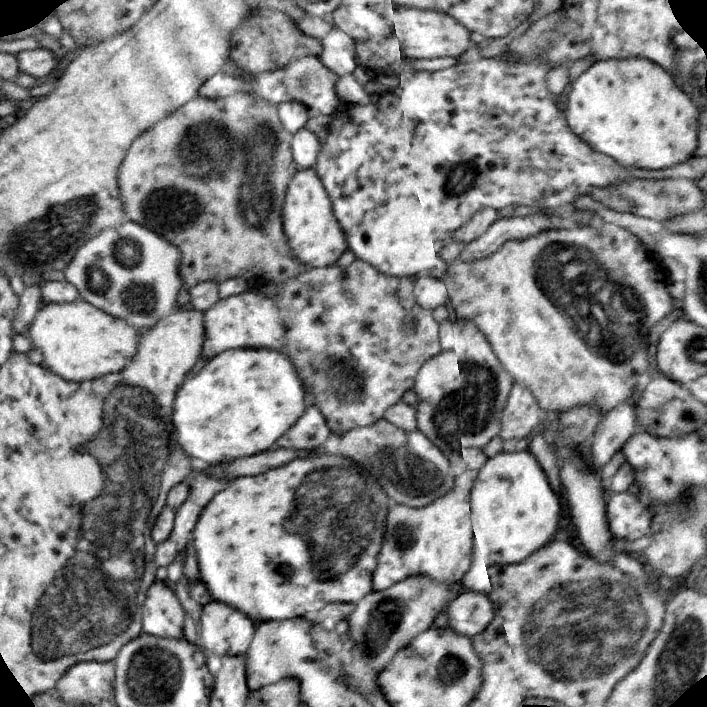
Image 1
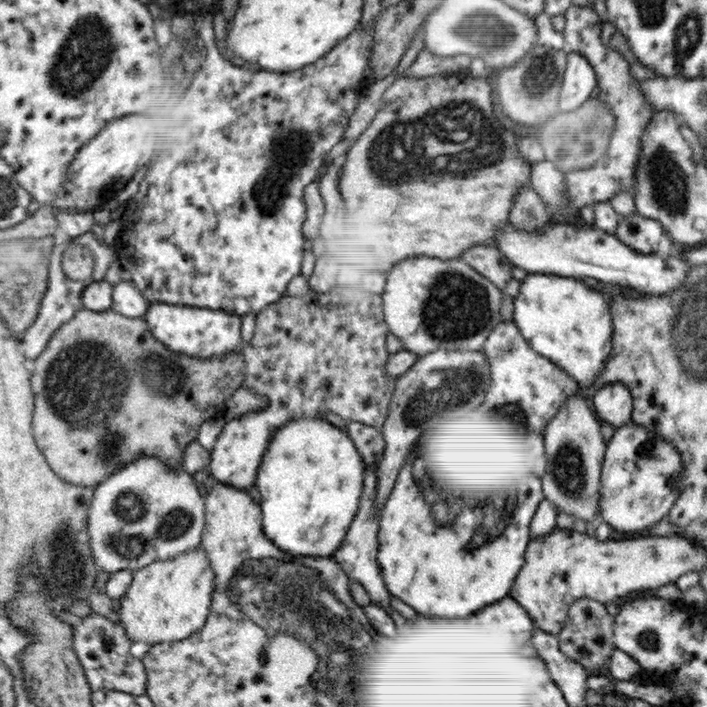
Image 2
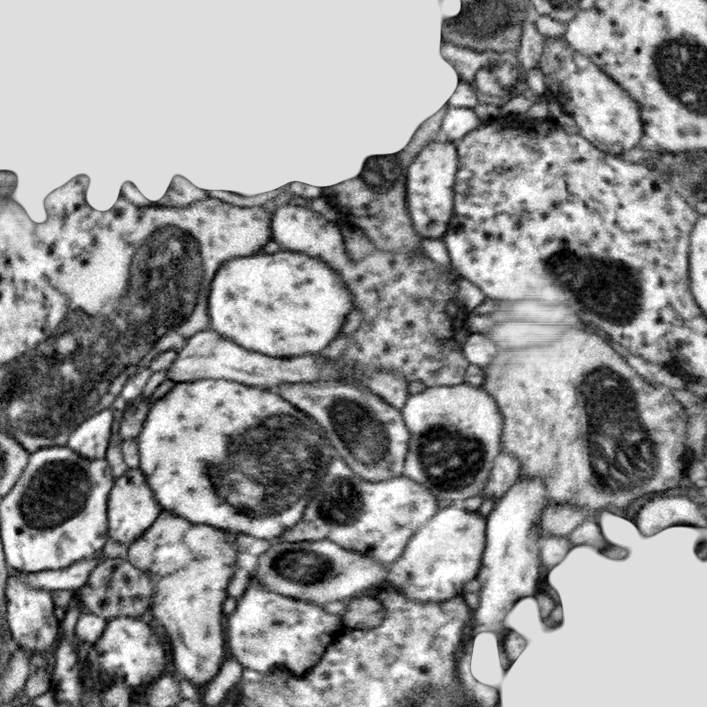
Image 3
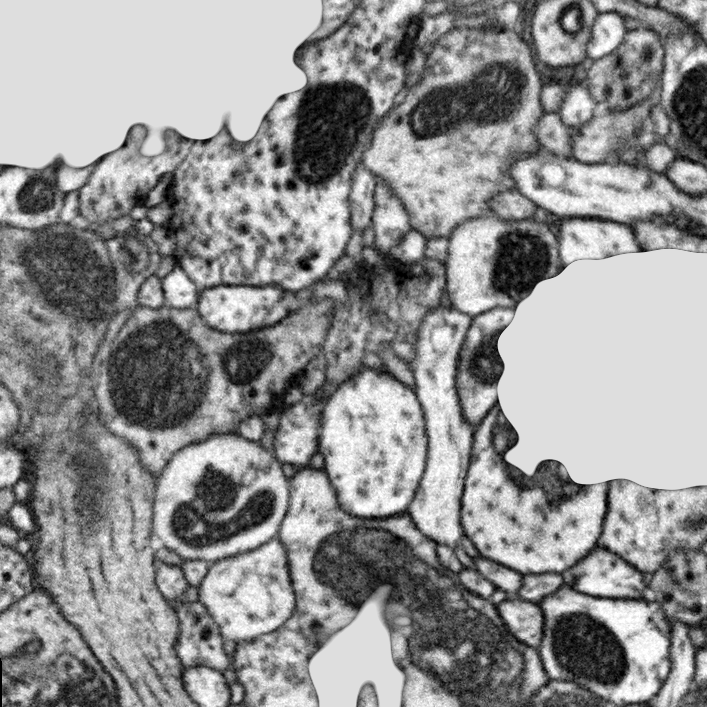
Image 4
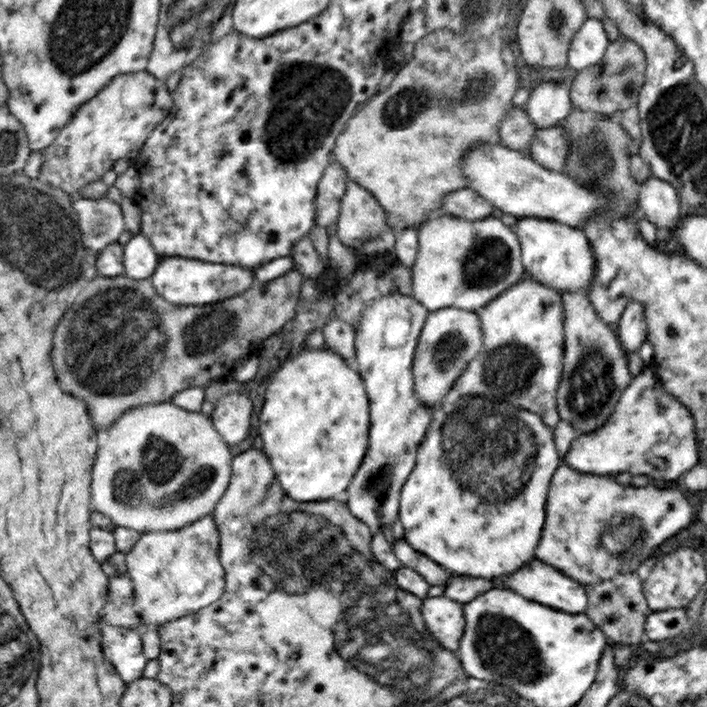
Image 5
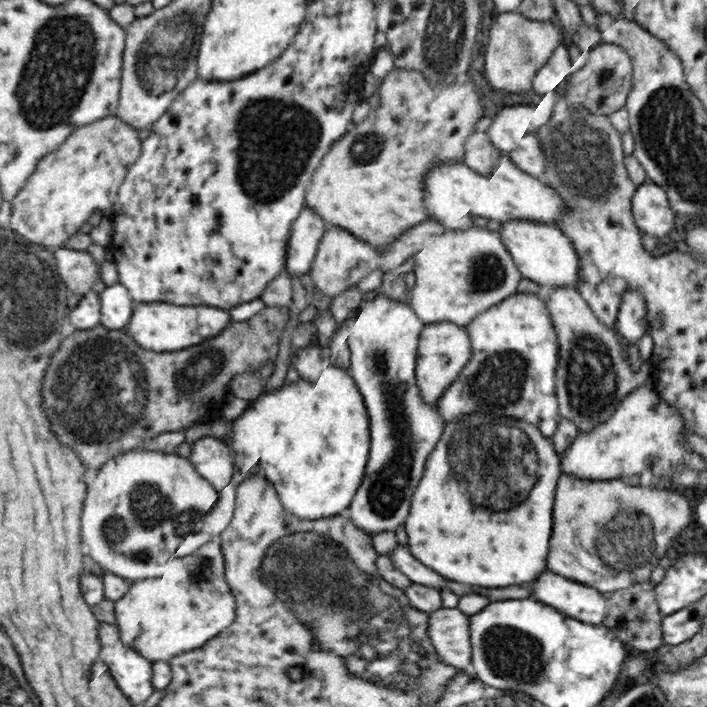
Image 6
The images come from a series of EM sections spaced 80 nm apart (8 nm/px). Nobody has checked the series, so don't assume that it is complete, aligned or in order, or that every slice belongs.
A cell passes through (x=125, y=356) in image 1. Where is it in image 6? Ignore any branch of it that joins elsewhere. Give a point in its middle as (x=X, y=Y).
(x=184, y=603)

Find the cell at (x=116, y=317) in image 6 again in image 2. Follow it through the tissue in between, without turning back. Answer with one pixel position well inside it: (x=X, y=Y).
(x=127, y=299)

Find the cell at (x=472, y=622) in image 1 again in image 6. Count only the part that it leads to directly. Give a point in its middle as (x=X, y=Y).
(x=631, y=325)

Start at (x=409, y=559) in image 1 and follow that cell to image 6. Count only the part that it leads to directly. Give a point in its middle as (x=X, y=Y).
(x=514, y=367)

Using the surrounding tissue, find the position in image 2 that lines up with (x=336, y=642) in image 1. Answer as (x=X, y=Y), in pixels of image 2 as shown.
(x=567, y=537)

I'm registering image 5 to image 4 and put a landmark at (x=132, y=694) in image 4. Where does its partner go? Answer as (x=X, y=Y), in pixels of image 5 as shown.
(x=55, y=656)

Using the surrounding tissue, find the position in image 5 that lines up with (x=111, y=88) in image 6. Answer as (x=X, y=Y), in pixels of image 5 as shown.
(x=142, y=40)

